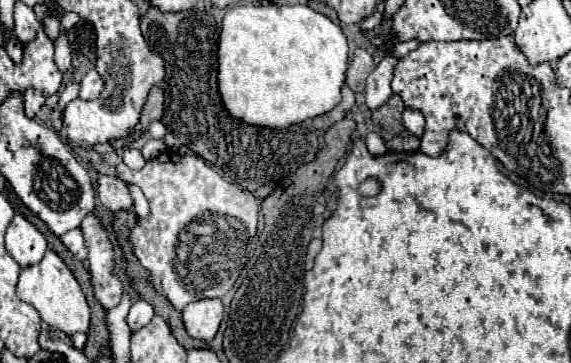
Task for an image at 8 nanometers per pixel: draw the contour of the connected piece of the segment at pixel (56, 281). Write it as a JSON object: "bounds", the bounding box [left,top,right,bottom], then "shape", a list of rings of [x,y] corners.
{"bounds":[18,250,90,334],"shape":[[[48,250],[38,264],[20,270],[18,298],[32,304],[38,310],[40,318],[54,330],[74,334],[88,332],[90,328],[90,306],[86,302],[86,296],[70,268],[60,260],[60,256],[54,250]]]}

